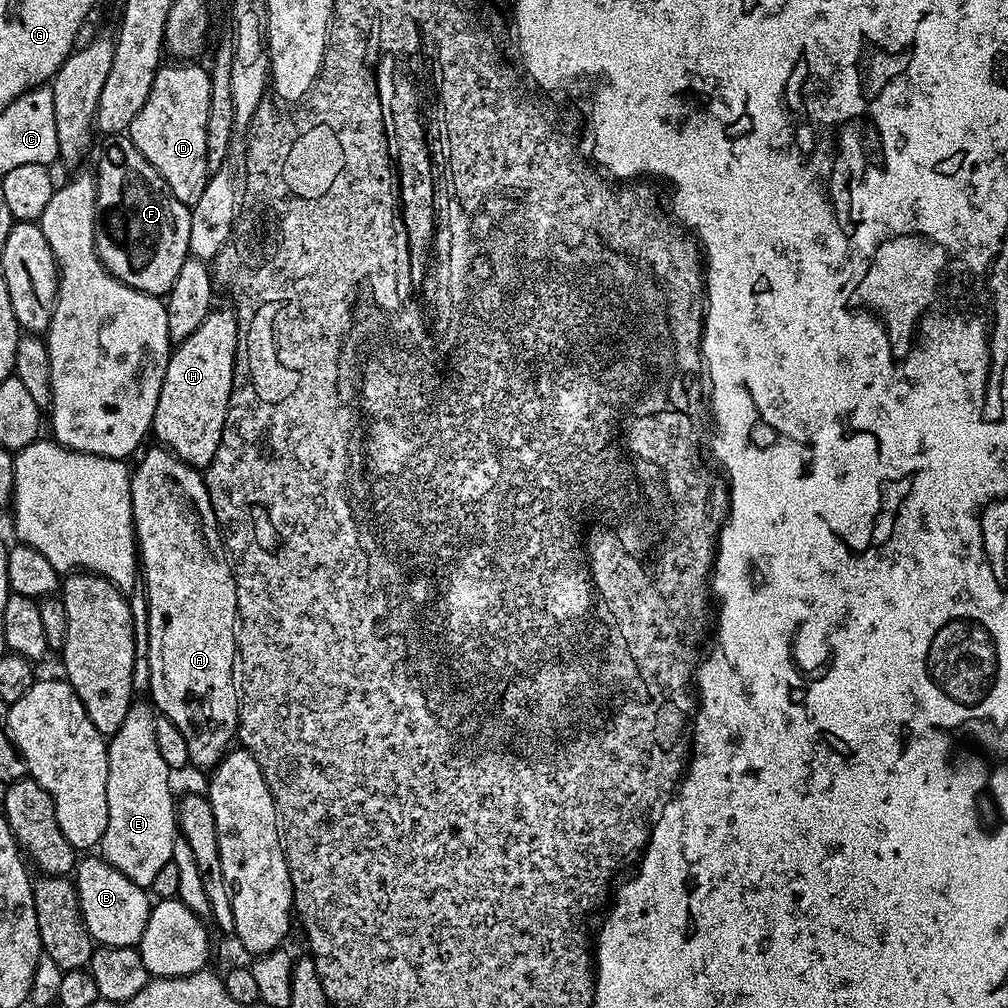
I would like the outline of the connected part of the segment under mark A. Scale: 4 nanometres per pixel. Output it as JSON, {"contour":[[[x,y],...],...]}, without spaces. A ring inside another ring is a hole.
{"contour":[[[155,447],[134,468],[130,486],[138,568],[149,606],[148,692],[155,711],[182,730],[189,765],[193,769],[211,770],[233,747],[240,726],[236,574],[225,549],[222,529],[216,522],[203,475],[191,464],[172,455],[167,448]]]}

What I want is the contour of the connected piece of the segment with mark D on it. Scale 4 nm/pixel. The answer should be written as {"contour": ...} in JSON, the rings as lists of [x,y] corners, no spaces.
{"contour":[[[168,62],[156,71],[154,86],[150,86],[150,98],[146,98],[146,106],[138,110],[134,122],[127,130],[134,146],[158,170],[160,177],[170,186],[174,198],[189,206],[202,198],[202,190],[206,190],[209,178],[206,162],[206,114],[210,110],[210,72],[207,67],[199,68],[196,62]]]}

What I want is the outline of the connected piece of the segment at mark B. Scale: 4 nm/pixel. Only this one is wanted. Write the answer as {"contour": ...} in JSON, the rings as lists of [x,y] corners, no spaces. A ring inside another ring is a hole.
{"contour":[[[96,854],[86,857],[85,860],[83,857],[77,863],[74,869],[74,883],[84,925],[97,945],[127,948],[139,945],[150,911],[150,896],[145,889],[130,882],[126,874],[122,874]]]}

